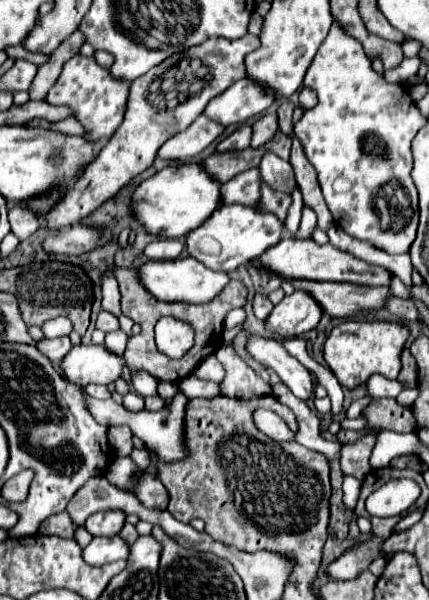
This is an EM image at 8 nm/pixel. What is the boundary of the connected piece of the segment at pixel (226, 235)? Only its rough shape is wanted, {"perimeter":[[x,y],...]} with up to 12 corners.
{"perimeter":[[225,204],[187,236],[187,252],[233,272],[279,244],[283,222]]}

